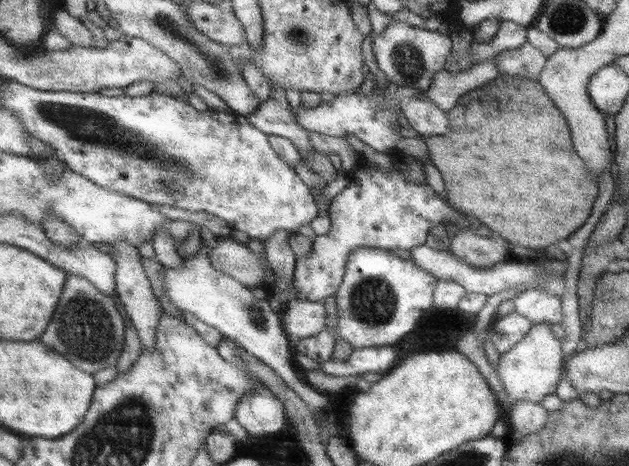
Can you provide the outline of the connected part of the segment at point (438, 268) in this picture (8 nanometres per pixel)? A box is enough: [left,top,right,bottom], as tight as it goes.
[409,244,567,300]

